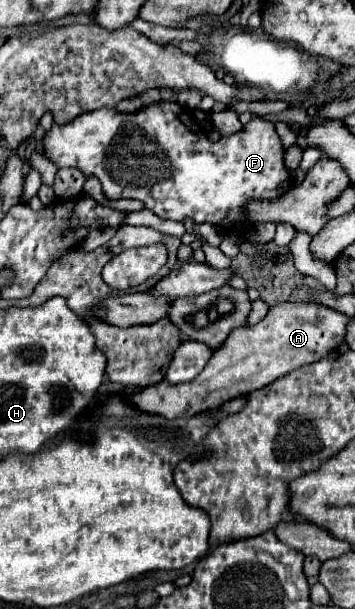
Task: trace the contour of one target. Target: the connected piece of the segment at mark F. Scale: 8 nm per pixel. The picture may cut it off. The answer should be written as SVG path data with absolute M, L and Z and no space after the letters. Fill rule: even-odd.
M155 102L145 106L145 110L137 110L133 114L119 112L115 108L99 108L95 112L78 116L71 124L65 126L53 124L51 130L47 130L43 136L43 154L57 168L69 166L81 170L85 178L93 178L93 176L99 178L103 186L103 194L109 200L119 200L119 198L141 200L145 208L149 208L153 214L157 214L163 220L185 222L185 218L191 218L195 224L213 224L217 228L223 228L225 232L229 232L235 226L237 232L243 230L243 234L251 232L253 236L259 236L259 244L267 244L273 240L277 224L275 222L253 224L247 218L249 202L279 198L291 188L289 184L291 178L283 166L285 148L281 146L281 140L271 122L265 122L263 118L255 116L239 132L221 136L219 140L211 140L211 136L207 136L207 132L193 118L193 112L177 102ZM115 136L117 136L117 146L111 144ZM107 158L115 158L115 162L107 164Z

